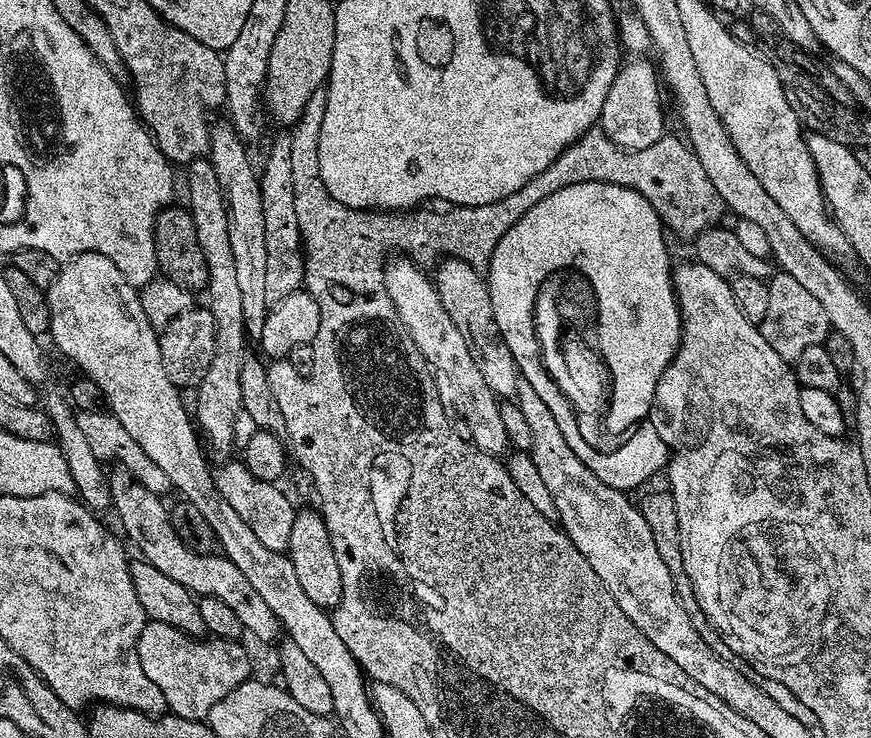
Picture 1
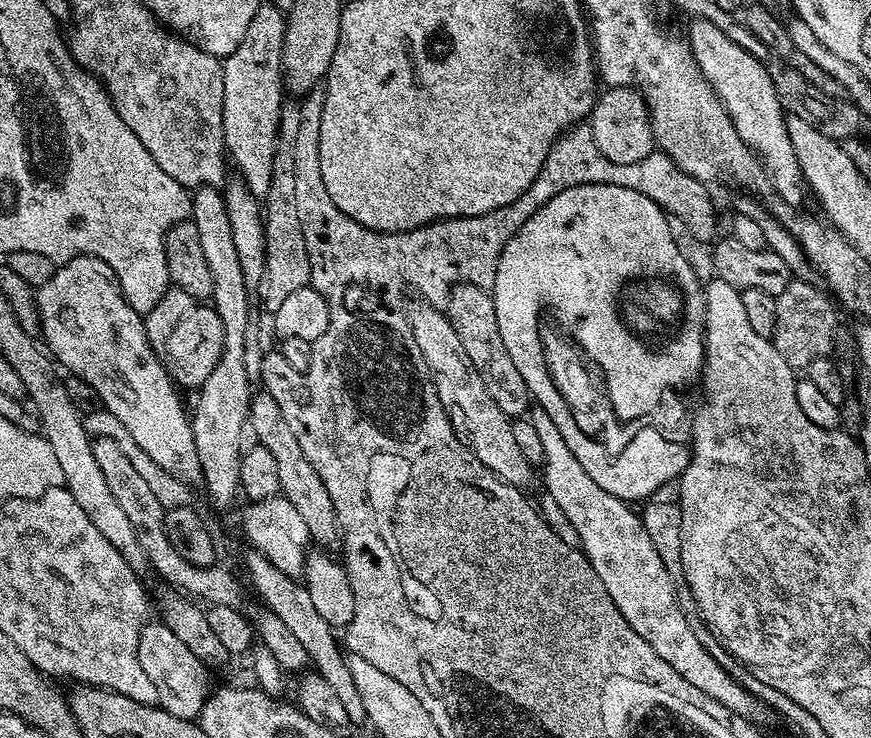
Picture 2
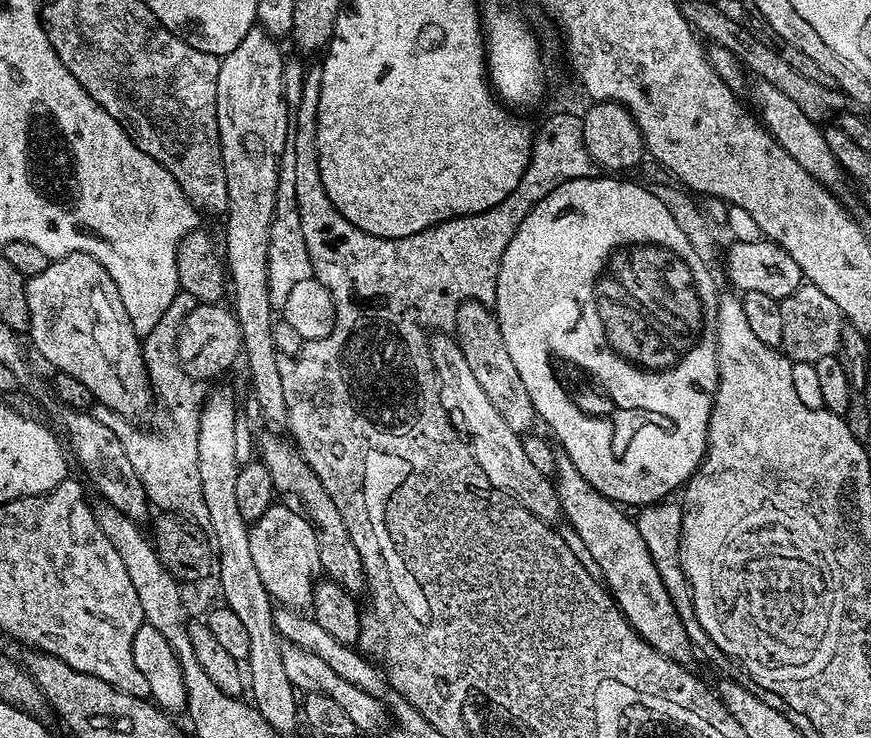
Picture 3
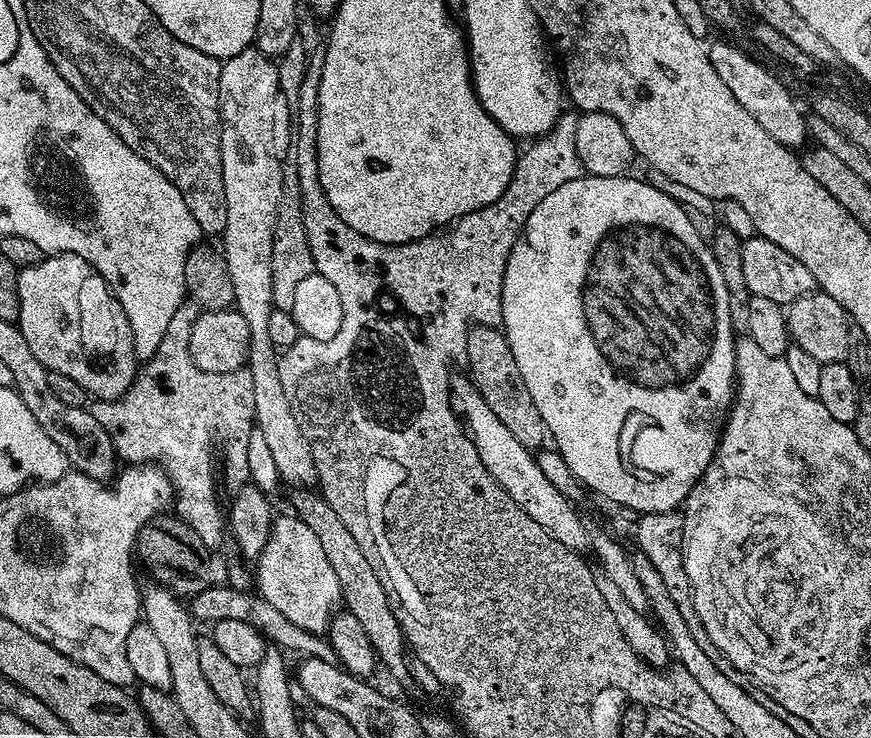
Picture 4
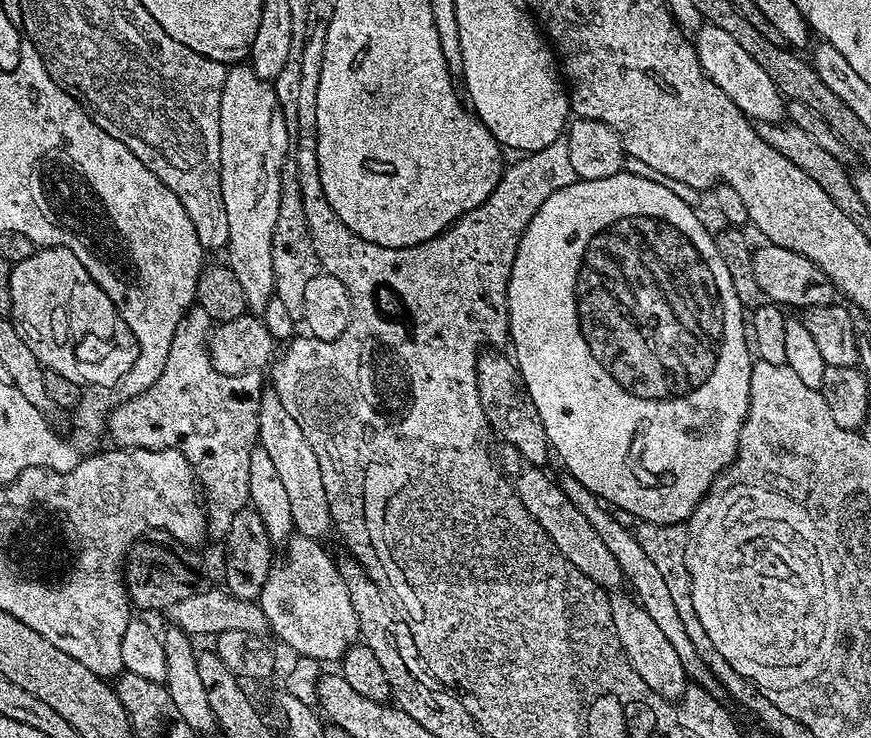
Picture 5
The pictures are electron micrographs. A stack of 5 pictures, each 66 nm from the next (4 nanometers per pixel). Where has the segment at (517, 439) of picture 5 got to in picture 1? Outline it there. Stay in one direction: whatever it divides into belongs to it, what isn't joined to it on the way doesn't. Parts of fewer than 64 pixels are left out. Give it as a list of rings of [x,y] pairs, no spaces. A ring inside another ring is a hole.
[[[456,256],[441,259],[438,267],[440,269],[434,272],[438,298],[442,298],[442,306],[446,314],[450,314],[454,326],[458,326],[462,338],[466,338],[466,346],[470,350],[470,358],[474,358],[474,366],[478,366],[482,379],[495,396],[515,397],[522,377],[514,362],[514,354],[510,354],[510,346],[506,346],[498,330],[498,322],[494,322],[494,306],[490,302],[487,279],[481,275],[475,264],[468,264]]]

